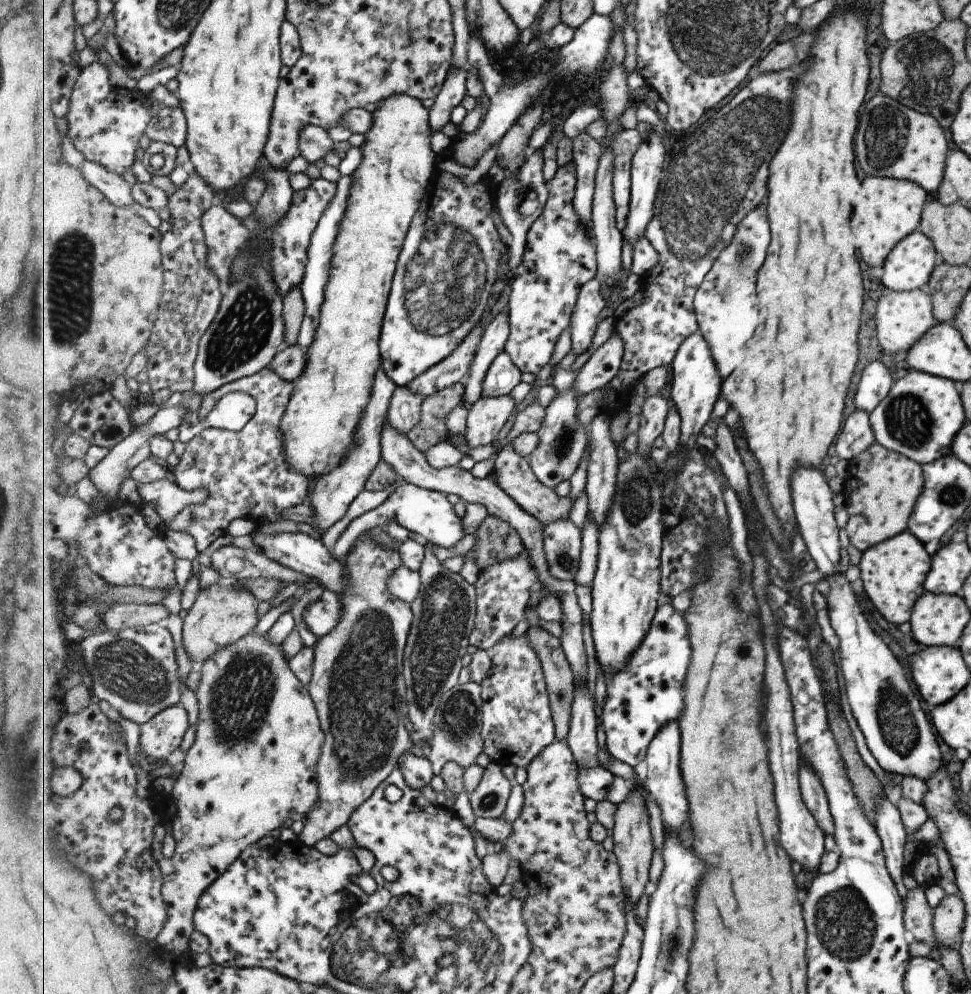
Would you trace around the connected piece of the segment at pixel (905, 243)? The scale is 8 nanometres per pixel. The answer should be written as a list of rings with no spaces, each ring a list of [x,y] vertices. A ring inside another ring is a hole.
[[[916,230],[904,236],[886,254],[878,287],[882,291],[925,289],[938,257],[931,241]]]

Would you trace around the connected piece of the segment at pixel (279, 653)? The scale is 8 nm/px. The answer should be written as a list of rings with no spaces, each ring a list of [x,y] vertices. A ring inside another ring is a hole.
[[[249,633],[243,640],[235,644],[226,646],[218,650],[212,657],[209,657],[200,668],[200,685],[195,691],[199,704],[198,727],[196,730],[196,739],[193,746],[187,751],[185,764],[180,777],[175,783],[171,797],[176,805],[175,816],[172,822],[171,835],[176,842],[174,855],[163,858],[159,864],[163,873],[163,898],[168,910],[168,919],[165,928],[157,937],[157,942],[161,948],[172,957],[178,954],[188,954],[191,950],[190,942],[192,934],[196,931],[194,926],[194,914],[196,913],[198,902],[204,896],[205,890],[213,885],[221,875],[228,872],[230,866],[241,856],[241,853],[250,846],[257,845],[259,840],[269,836],[271,832],[283,828],[287,820],[291,818],[291,812],[306,814],[311,810],[320,799],[320,788],[317,782],[317,765],[324,745],[325,733],[318,715],[316,702],[313,700],[309,687],[306,687],[290,667],[290,661],[285,658],[279,637],[275,635],[260,635],[259,633]]]

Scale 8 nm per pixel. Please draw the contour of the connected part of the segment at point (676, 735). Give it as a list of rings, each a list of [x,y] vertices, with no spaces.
[[[677,721],[668,722],[653,738],[648,748],[647,779],[643,782],[649,794],[657,798],[664,816],[664,824],[668,829],[679,830],[689,820],[689,802],[685,794],[685,782],[681,776],[681,730]]]

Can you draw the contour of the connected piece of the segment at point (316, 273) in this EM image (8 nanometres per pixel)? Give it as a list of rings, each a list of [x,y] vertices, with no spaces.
[[[351,174],[341,177],[341,180],[338,182],[338,193],[336,198],[324,214],[324,217],[321,218],[320,225],[317,226],[316,232],[313,233],[312,246],[309,249],[309,260],[308,266],[306,267],[305,278],[300,284],[300,289],[302,290],[306,304],[306,311],[304,321],[301,323],[300,333],[298,334],[298,344],[304,349],[311,346],[316,337],[316,332],[320,323],[322,306],[325,302],[325,287],[329,282],[330,270],[332,267],[334,244],[340,231],[341,221],[347,212],[346,206],[350,197],[352,184],[353,177]]]

